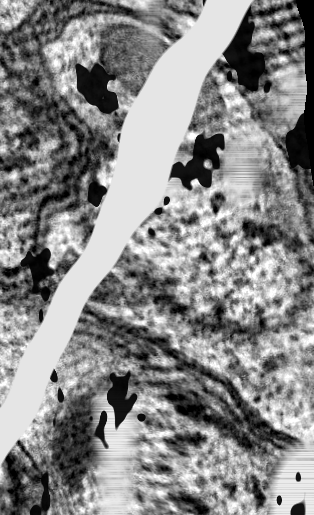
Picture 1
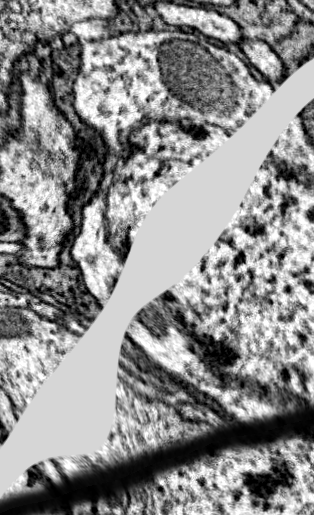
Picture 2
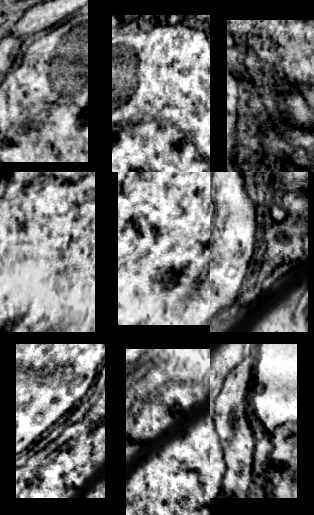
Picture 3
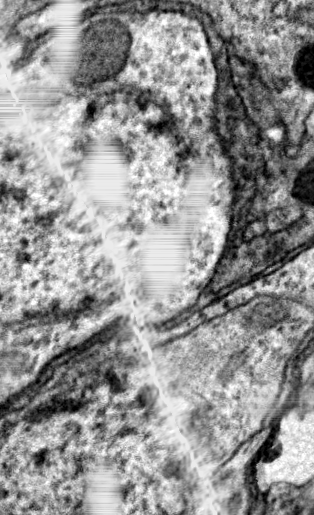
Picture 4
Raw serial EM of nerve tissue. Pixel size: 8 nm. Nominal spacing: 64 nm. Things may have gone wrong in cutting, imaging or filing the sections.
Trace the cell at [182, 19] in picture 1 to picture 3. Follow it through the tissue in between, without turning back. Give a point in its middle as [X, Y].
[0, 58]

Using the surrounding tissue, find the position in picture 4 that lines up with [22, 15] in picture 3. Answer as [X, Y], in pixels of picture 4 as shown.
[44, 9]

